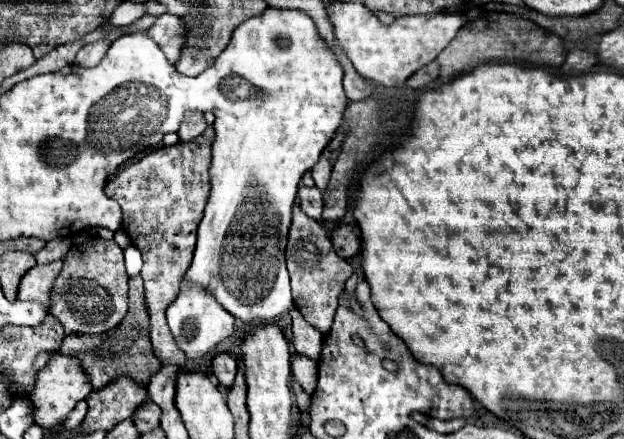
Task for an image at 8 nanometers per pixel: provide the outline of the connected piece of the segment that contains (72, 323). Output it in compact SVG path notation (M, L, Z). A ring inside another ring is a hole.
M100 239L84 245L84 247L74 247L68 251L64 257L64 269L56 277L54 287L52 287L52 305L50 313L64 325L64 331L68 335L72 333L104 333L112 327L116 327L128 309L128 273L124 267L124 255L122 249L114 241Z

